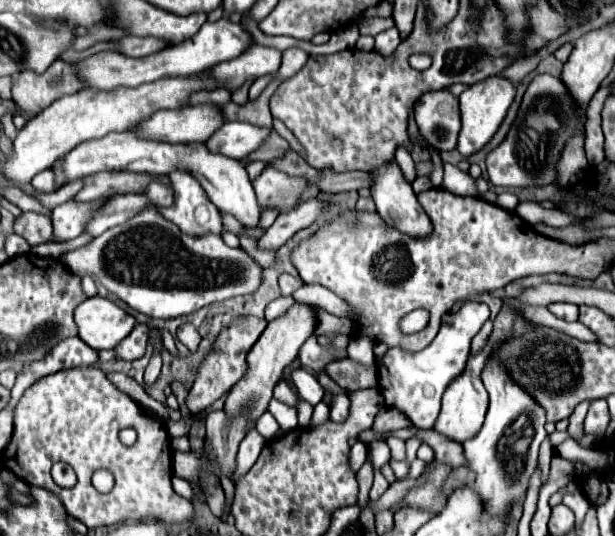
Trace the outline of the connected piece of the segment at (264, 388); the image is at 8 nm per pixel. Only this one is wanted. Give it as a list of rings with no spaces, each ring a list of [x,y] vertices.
[[[295,302],[281,318],[269,322],[269,326],[265,328],[265,332],[261,334],[261,338],[255,342],[255,346],[251,348],[251,352],[247,356],[247,362],[249,362],[247,374],[233,386],[233,390],[227,396],[225,412],[229,416],[241,414],[243,408],[247,406],[247,414],[251,418],[251,428],[255,426],[257,418],[267,410],[267,404],[273,396],[273,386],[279,382],[283,368],[289,366],[297,358],[299,348],[305,344],[307,338],[313,336],[315,328],[317,328],[317,312],[319,312],[317,306]]]

